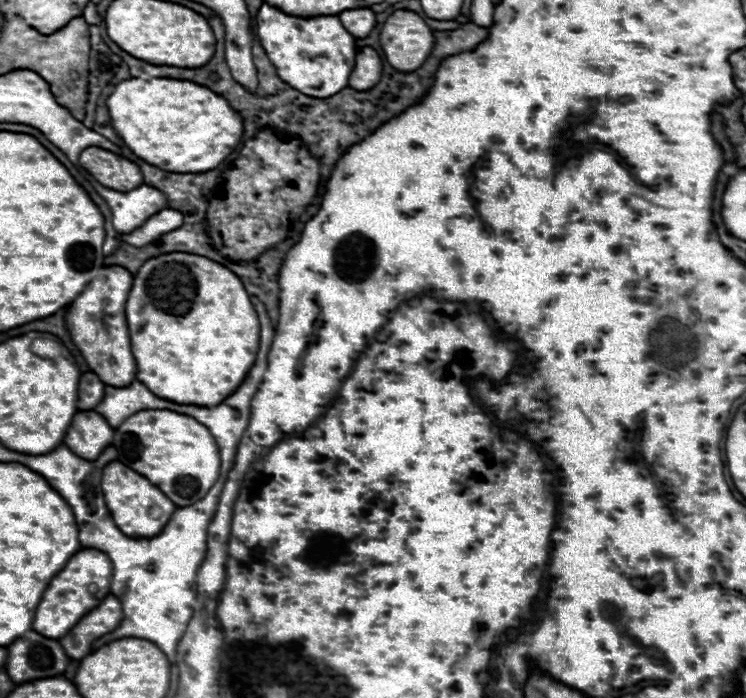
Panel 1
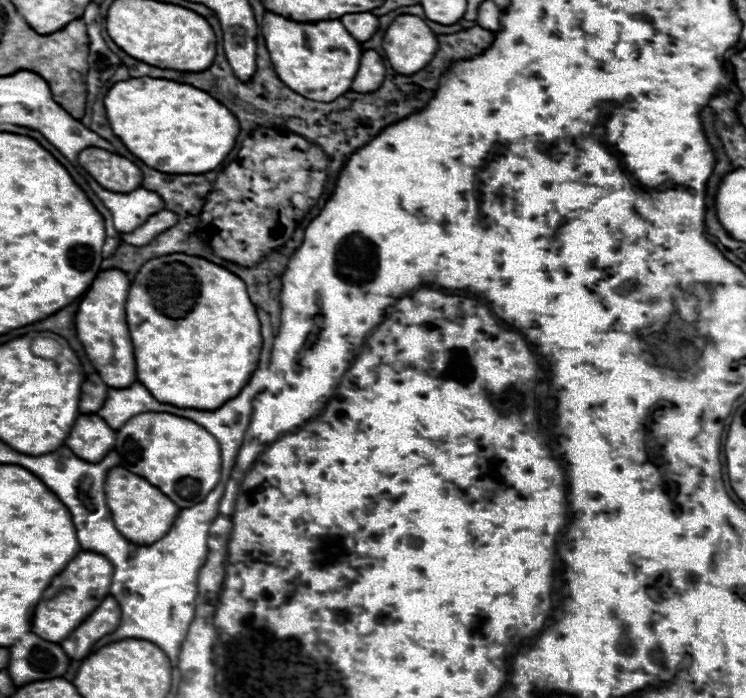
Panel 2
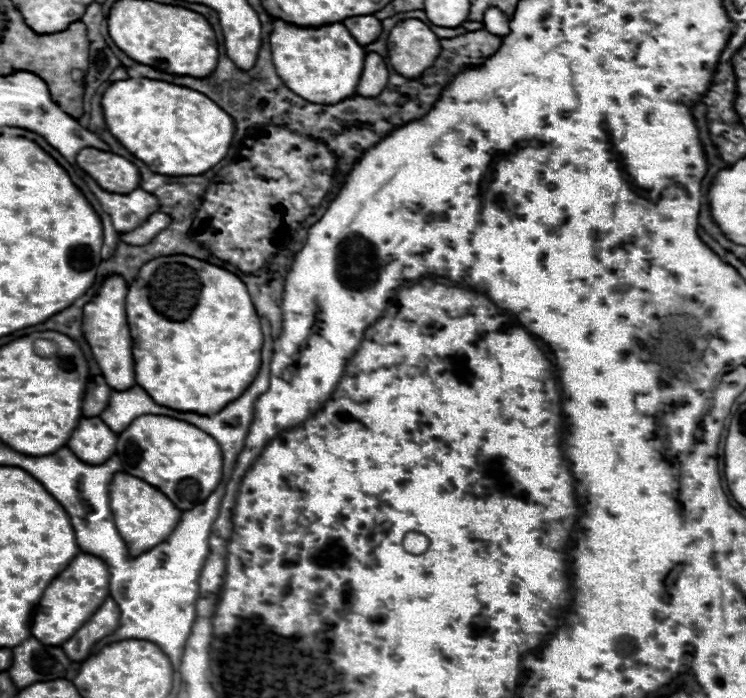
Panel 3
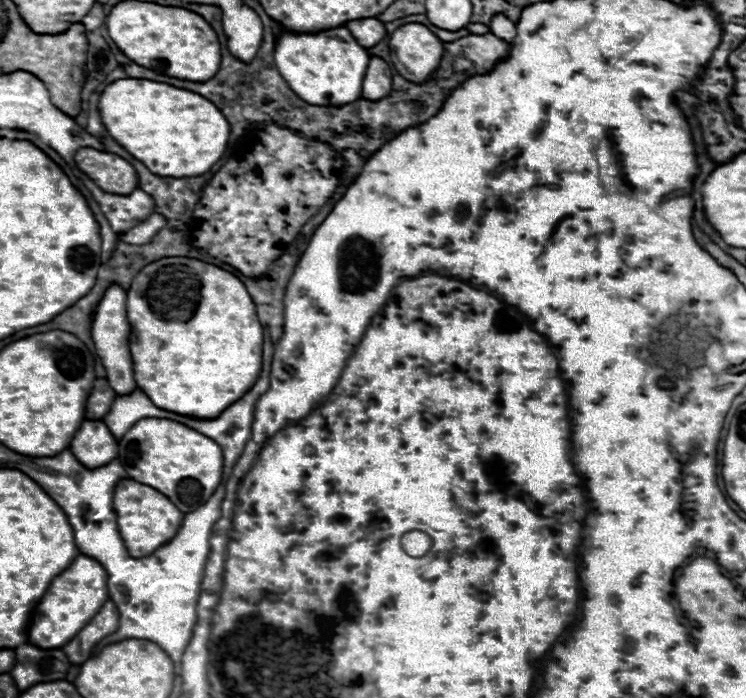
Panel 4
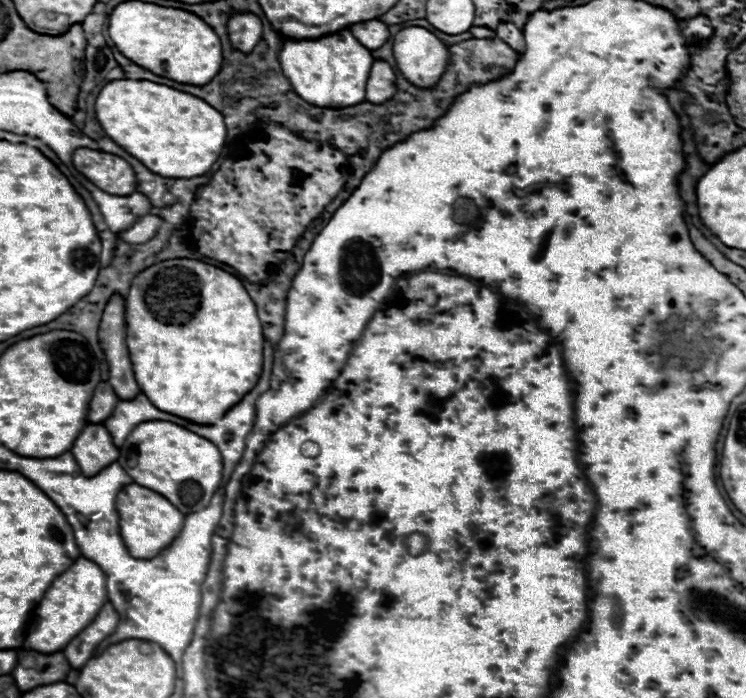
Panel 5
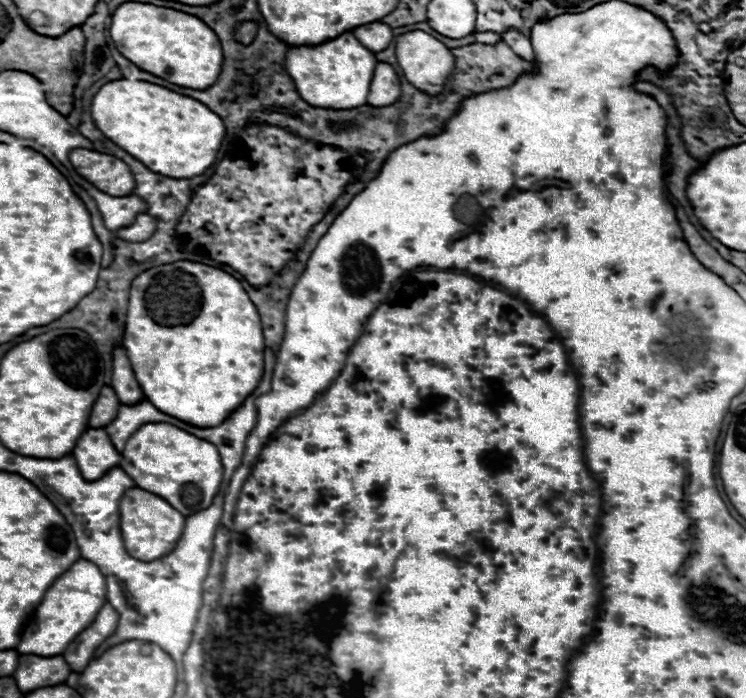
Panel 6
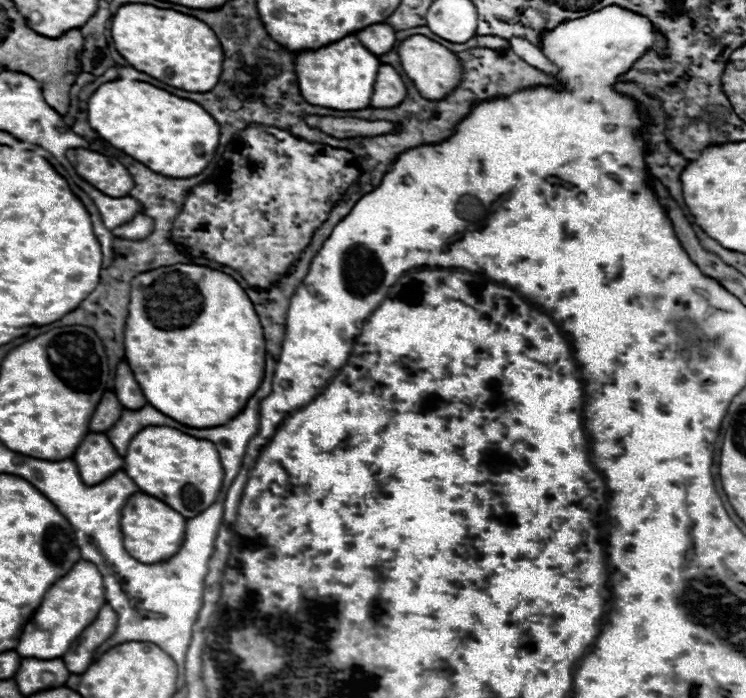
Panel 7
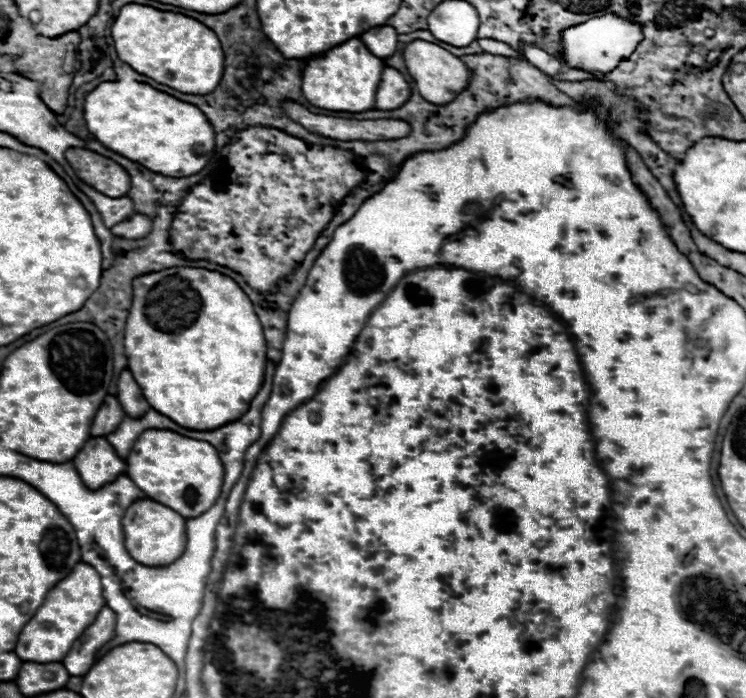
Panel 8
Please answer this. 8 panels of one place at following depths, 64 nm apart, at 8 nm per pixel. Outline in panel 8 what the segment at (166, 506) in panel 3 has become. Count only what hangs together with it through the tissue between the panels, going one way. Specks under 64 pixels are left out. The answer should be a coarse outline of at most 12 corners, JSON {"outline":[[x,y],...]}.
{"outline":[[150,498],[128,506],[128,554],[146,566],[174,562],[186,518]]}

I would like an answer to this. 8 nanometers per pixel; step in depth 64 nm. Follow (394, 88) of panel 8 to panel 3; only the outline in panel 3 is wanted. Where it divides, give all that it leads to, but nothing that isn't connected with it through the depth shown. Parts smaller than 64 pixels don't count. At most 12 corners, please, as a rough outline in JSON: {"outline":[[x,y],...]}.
{"outline":[[368,52],[356,94],[380,94],[388,84],[386,62]]}

